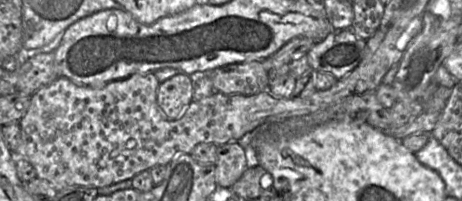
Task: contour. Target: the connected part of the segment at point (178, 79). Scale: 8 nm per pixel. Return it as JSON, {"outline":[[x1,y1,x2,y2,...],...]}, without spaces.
{"outline":[[179,73,159,84,157,106,167,120,178,119,193,101,194,79]]}

